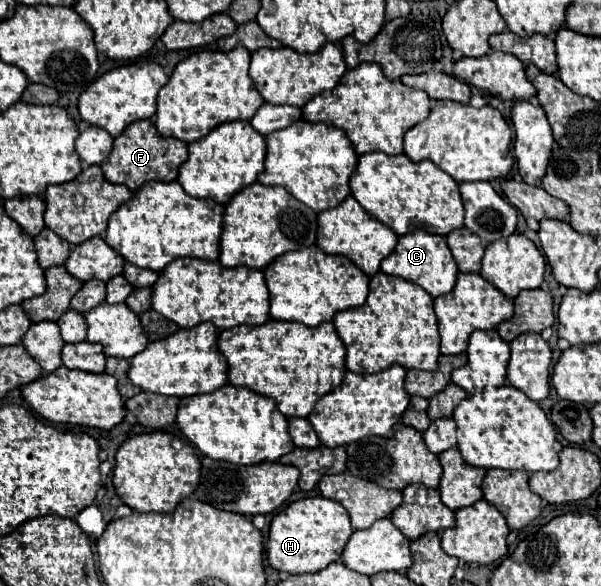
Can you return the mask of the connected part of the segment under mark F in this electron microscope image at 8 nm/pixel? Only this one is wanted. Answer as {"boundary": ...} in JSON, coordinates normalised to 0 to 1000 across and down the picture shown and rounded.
{"boundary":[[[228,205],[225,212],[215,212],[201,232],[191,235],[188,256],[171,273],[168,287],[171,297],[181,311],[188,314],[208,314],[225,328],[235,314],[248,307],[268,307],[268,311],[285,311],[295,304],[298,280],[311,273],[311,246],[295,239],[295,235],[271,235],[265,232],[255,205]]]}

